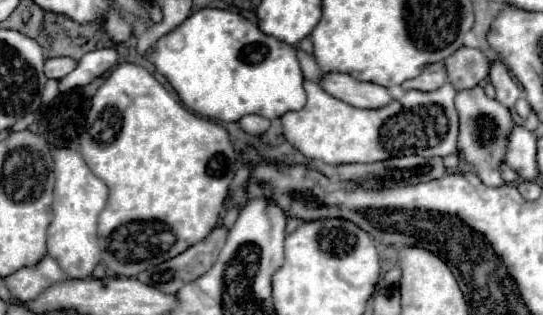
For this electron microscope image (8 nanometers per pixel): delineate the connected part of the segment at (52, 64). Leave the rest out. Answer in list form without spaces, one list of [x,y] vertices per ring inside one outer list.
[[[50,58],[46,60],[44,74],[54,80],[62,80],[66,74],[70,74],[78,66],[78,60],[74,58]]]

